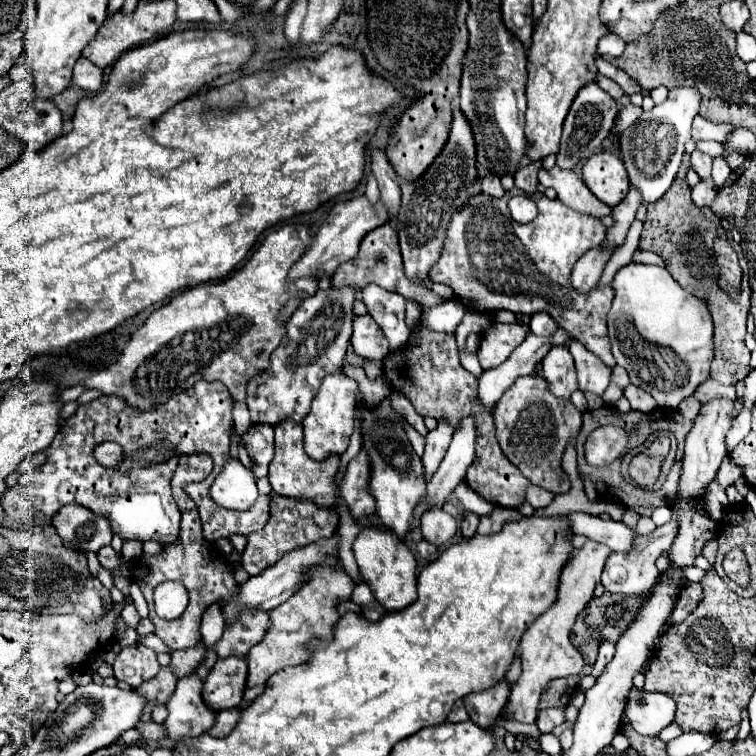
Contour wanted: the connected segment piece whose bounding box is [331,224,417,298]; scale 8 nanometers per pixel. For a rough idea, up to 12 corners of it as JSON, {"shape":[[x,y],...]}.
{"shape":[[375,228],[359,256],[339,266],[333,288],[385,290],[415,298],[405,278],[395,228]]}

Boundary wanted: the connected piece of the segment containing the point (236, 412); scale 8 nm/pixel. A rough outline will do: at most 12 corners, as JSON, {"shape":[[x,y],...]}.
{"shape":[[233,400],[235,432],[243,436],[251,426],[247,406]]}

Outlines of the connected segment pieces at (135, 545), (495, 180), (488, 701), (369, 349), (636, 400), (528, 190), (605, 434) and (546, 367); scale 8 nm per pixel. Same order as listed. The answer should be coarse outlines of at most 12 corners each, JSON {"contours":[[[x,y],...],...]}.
{"contours":[[[125,540],[121,554],[125,562],[137,560],[143,552],[139,540]],[[487,174],[481,180],[483,194],[501,198],[505,194],[499,176]],[[509,684],[469,694],[463,700],[469,718],[493,728],[507,704]],[[369,314],[353,320],[351,346],[361,358],[383,360],[387,336]],[[633,384],[625,388],[625,398],[633,410],[651,412],[657,402],[649,392]],[[541,160],[515,172],[515,186],[525,194],[537,192]],[[597,428],[587,438],[585,458],[607,466],[627,452],[627,432]],[[555,346],[541,362],[549,390],[569,398],[577,390],[567,346]]]}

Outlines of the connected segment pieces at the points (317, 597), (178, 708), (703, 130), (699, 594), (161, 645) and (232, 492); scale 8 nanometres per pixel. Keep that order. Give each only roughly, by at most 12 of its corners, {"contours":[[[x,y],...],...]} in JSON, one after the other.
{"contours":[[[343,566],[311,570],[249,650],[245,700],[271,674],[307,662],[331,640],[355,580]],[[201,678],[177,680],[167,702],[167,740],[199,736],[215,724],[215,712],[203,704]],[[703,116],[693,120],[695,140],[725,142],[731,124],[713,124]],[[687,584],[671,624],[683,622],[703,600],[699,584]],[[155,634],[141,638],[141,643],[157,654],[171,649]],[[229,458],[211,486],[223,508],[247,510],[259,492],[251,470]]]}

